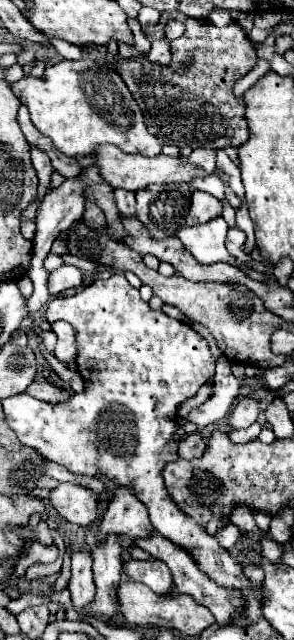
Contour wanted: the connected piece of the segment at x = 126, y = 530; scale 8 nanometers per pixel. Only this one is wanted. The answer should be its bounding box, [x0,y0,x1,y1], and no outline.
[98,487,152,541]

